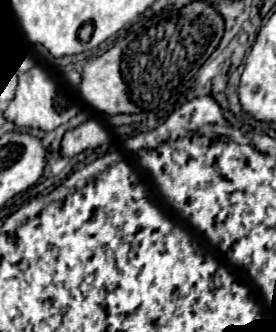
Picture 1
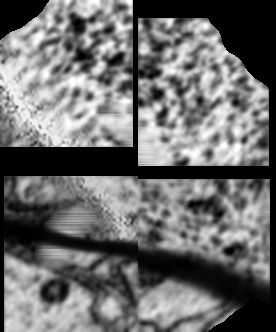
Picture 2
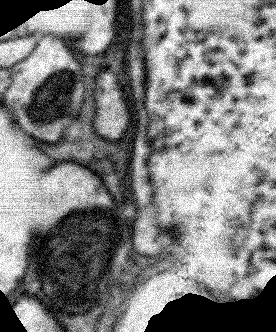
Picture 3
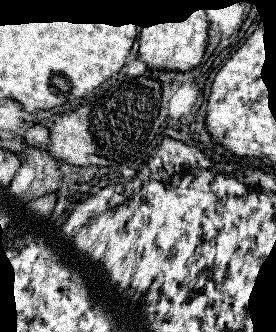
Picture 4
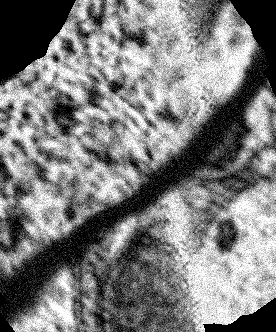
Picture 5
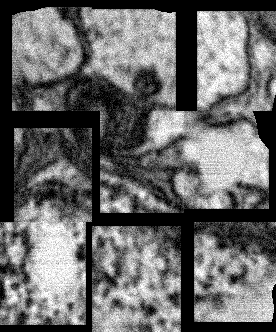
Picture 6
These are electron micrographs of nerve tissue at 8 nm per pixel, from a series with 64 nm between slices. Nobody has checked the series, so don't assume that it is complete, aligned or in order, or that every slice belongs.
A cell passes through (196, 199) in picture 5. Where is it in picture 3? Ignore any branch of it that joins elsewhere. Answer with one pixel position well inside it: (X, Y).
(37, 161)

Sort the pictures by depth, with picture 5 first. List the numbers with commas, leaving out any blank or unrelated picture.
5, 3, 1, 2, 4, 6

